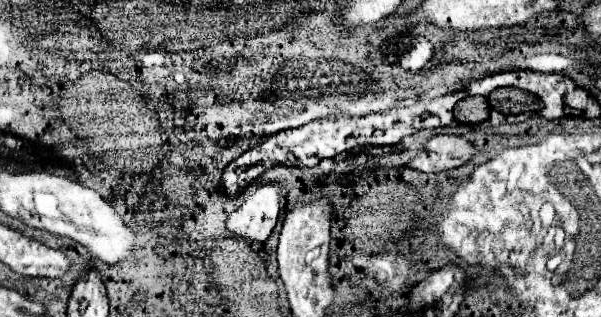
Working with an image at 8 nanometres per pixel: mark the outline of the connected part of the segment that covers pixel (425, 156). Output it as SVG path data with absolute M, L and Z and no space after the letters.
M434 136L428 140L426 150L422 150L410 166L414 166L420 172L432 174L432 172L442 172L442 170L452 170L464 166L472 156L476 154L476 148L472 142L468 142L462 136Z

